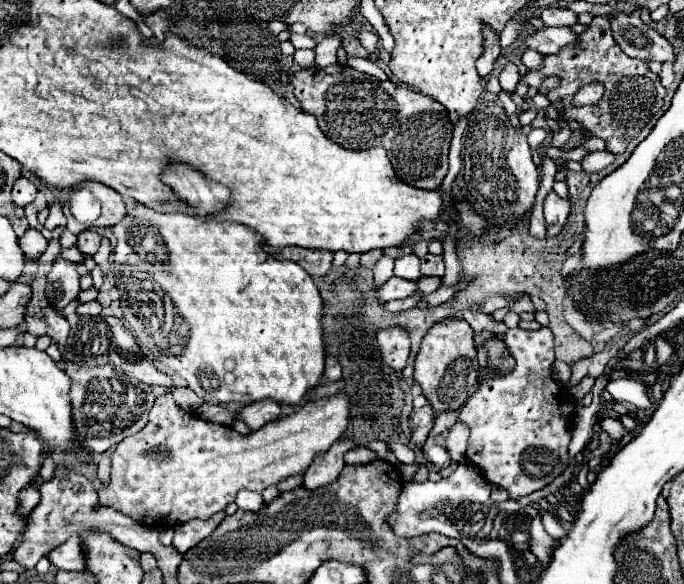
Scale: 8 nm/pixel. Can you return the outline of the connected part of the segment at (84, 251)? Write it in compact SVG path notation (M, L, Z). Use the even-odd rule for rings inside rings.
M85 231L85 235L79 235L79 253L81 255L87 255L87 257L93 257L97 251L99 251L99 245L101 245L101 235L97 231Z

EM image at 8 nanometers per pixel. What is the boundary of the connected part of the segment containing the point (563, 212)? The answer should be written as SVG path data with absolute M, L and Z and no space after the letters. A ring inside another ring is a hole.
M549 191L549 195L545 197L543 213L545 213L547 236L556 237L561 233L569 217L569 201L561 199L555 191Z

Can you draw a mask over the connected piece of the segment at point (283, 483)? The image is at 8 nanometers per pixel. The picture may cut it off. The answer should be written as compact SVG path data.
M299 473L299 475L291 475L291 477L281 479L281 481L277 483L277 489L279 489L279 491L291 491L291 489L295 489L295 487L301 485L301 483L303 483L303 475Z

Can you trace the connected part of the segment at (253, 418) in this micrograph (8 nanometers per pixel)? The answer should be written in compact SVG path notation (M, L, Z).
M261 399L259 403L251 403L241 409L241 421L245 421L253 431L279 419L281 407L273 399Z

